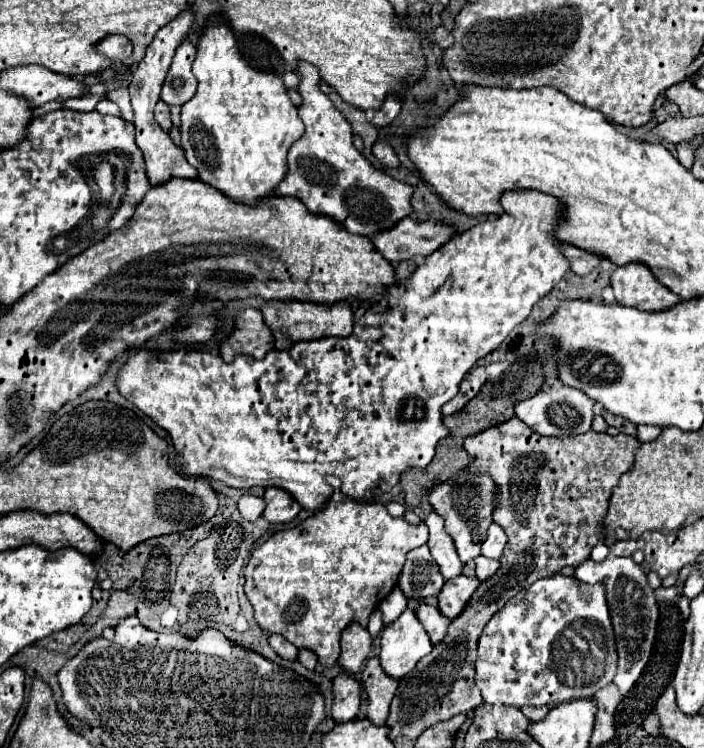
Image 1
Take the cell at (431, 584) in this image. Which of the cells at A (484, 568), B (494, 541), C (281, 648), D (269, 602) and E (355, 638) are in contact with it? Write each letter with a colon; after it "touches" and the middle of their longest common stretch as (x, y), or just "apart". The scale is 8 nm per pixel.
A: apart
B: apart
C: apart
D: touches (405, 562)
E: apart

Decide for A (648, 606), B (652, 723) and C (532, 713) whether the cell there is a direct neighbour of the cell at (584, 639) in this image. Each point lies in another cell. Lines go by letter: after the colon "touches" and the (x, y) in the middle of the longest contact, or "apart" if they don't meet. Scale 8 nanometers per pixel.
A: touches (609, 617)
B: apart
C: touches (535, 705)

